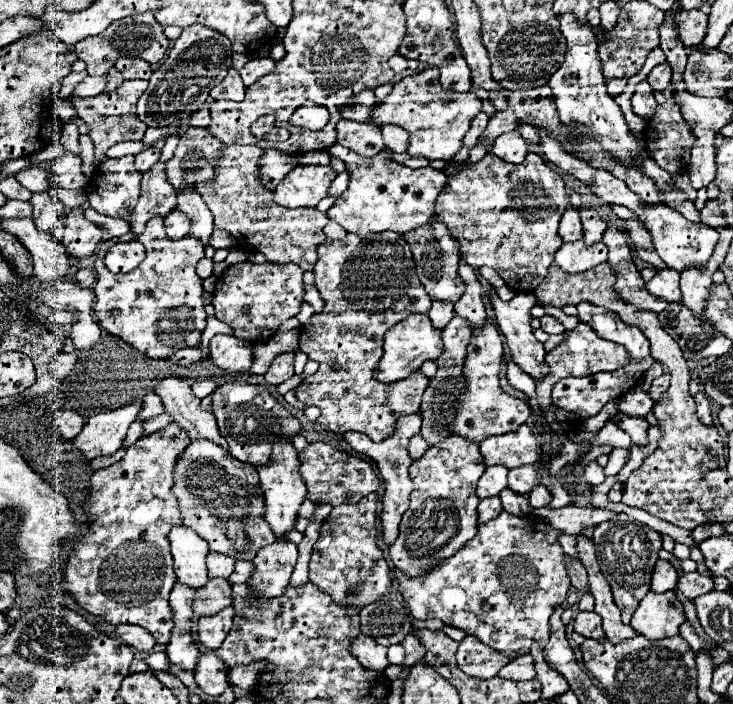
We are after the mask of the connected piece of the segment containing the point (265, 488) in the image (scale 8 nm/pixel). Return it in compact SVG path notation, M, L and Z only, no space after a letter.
M276 441L272 447L268 465L256 467L258 475L260 475L260 489L264 493L264 505L266 505L264 519L270 523L278 541L286 541L282 535L288 529L294 529L296 519L298 519L298 509L300 509L302 501L306 499L304 481L300 481L300 475L296 473L296 465L298 465L298 453L296 453L294 445L288 441Z

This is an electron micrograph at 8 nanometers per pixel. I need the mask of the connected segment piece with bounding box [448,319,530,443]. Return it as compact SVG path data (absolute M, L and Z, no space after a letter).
M486 319L486 323L480 329L472 331L472 339L468 345L468 353L466 353L466 363L464 363L464 387L466 393L462 395L462 405L456 415L454 421L448 425L448 429L468 441L484 441L486 437L492 435L504 435L508 431L516 431L522 423L526 423L526 419L530 417L530 405L518 397L510 397L508 393L502 391L500 383L498 383L498 371L500 371L500 361L502 361L502 337L500 331L496 329L496 325Z

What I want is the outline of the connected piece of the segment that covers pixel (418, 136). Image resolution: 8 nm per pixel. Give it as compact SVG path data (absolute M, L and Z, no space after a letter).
M430 67L394 83L392 93L386 99L374 103L372 123L378 127L388 123L404 127L410 133L410 155L450 161L460 151L462 137L470 129L470 121L480 113L480 107L482 101L472 91L444 91L438 81L438 69Z

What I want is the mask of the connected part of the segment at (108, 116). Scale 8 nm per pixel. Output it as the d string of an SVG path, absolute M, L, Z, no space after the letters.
M132 79L132 81L124 81L120 87L116 87L110 93L100 93L96 97L88 97L88 99L80 99L76 97L72 101L72 105L78 111L78 117L90 127L90 137L94 141L96 147L96 163L100 165L102 161L106 161L106 149L122 143L122 141L140 141L144 137L144 131L148 129L136 115L132 115L136 111L136 101L140 99L140 95L146 91L148 81L140 81L140 79Z

